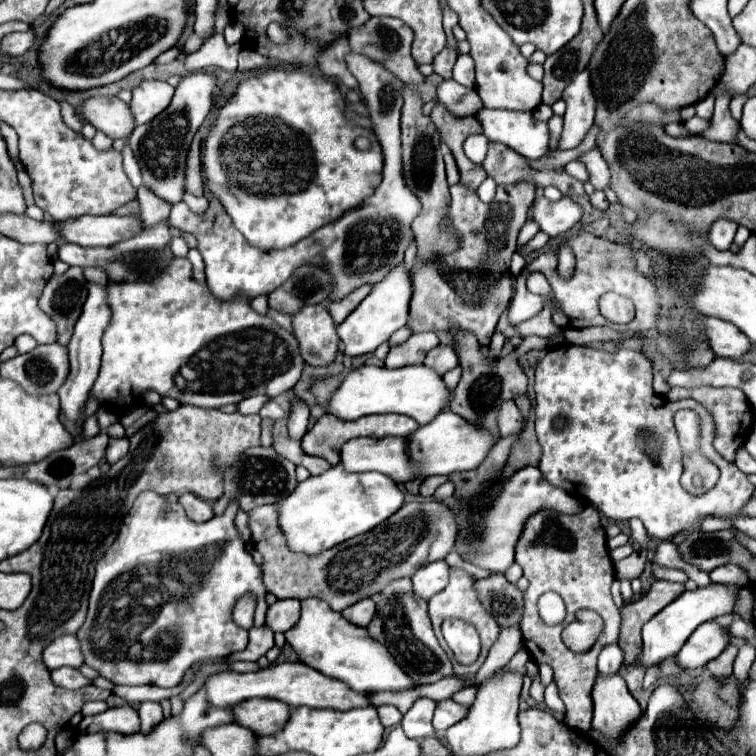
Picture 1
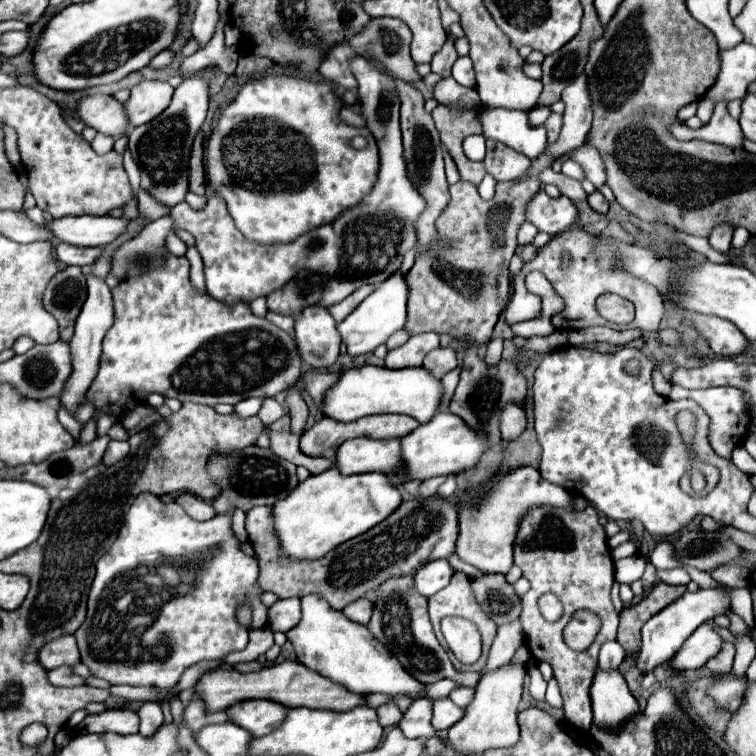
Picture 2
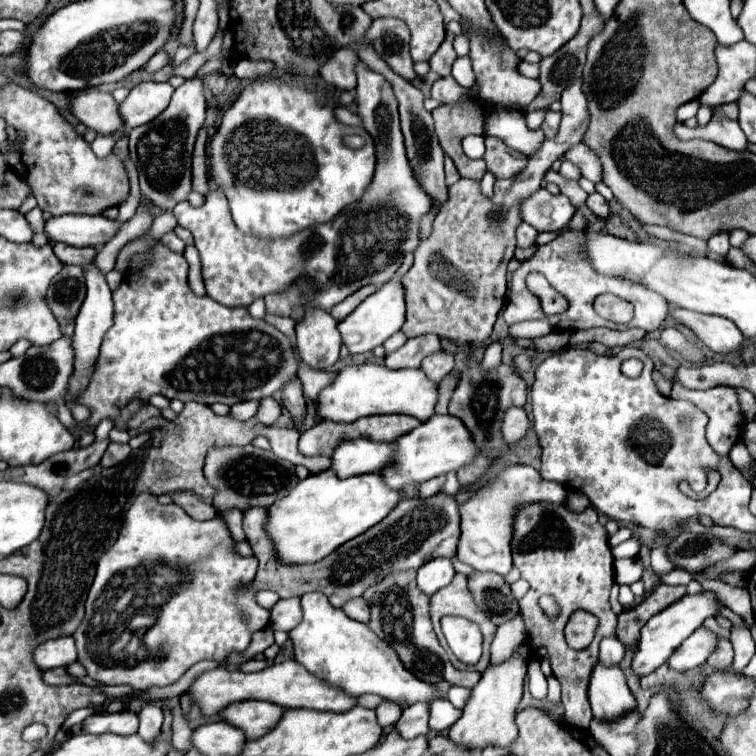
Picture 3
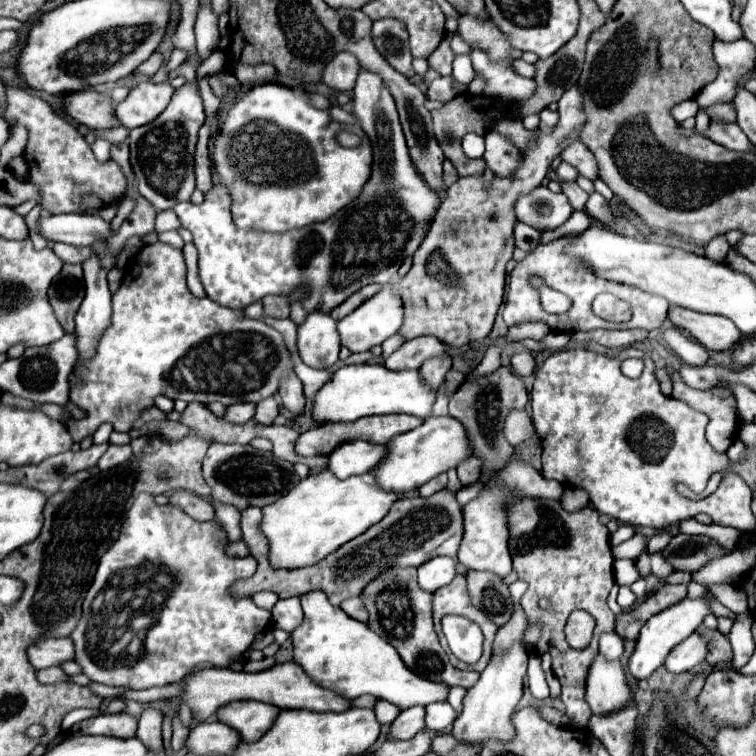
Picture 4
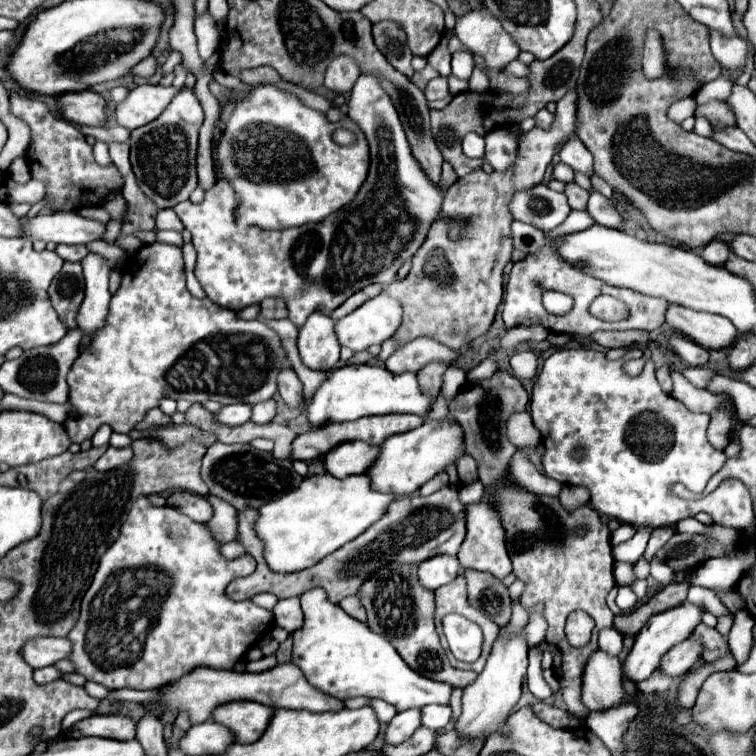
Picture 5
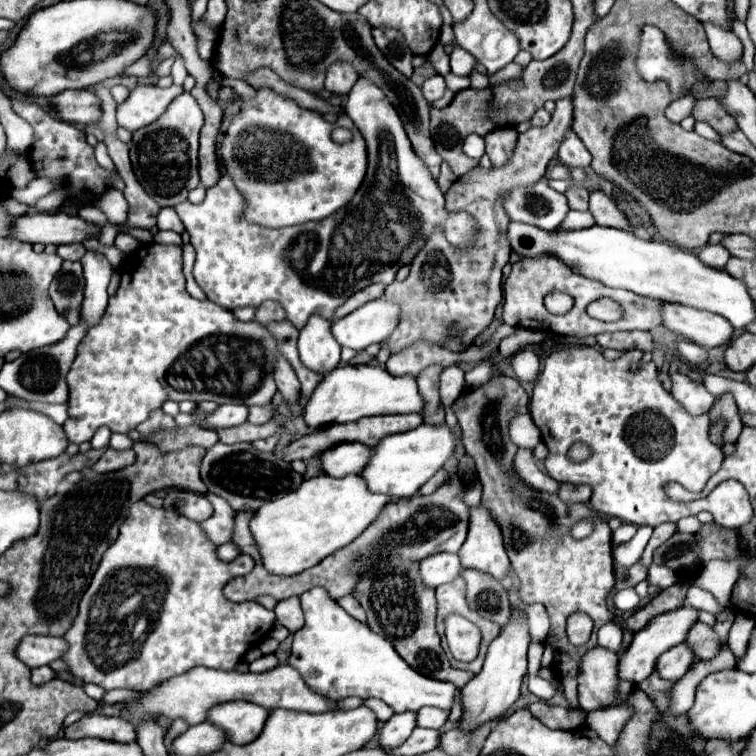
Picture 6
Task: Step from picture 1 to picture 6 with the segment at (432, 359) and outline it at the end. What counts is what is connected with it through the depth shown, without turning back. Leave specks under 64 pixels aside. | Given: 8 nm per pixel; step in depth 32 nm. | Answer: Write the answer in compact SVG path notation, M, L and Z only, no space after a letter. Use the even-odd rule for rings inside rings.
M430 366L418 376L418 388L424 398L424 416L436 414L440 406L440 396L438 396L438 374L442 372L440 366Z

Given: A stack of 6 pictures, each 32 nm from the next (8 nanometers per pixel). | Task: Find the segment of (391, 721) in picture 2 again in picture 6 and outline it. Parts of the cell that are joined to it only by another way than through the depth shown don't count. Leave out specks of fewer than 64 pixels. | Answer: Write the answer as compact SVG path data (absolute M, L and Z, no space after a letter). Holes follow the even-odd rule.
M376 698L364 700L364 706L368 706L368 708L376 714L376 718L378 718L380 722L386 722L386 720L394 714L394 710L392 710L388 704L384 704L382 700L376 700Z

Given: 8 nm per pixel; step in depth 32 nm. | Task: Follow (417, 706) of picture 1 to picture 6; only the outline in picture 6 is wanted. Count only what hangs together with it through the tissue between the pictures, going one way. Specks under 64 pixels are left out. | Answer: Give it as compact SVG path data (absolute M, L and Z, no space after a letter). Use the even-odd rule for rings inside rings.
M416 712L394 714L388 722L384 722L384 726L378 732L378 748L384 752L398 748L404 740L408 740L414 728L416 728Z

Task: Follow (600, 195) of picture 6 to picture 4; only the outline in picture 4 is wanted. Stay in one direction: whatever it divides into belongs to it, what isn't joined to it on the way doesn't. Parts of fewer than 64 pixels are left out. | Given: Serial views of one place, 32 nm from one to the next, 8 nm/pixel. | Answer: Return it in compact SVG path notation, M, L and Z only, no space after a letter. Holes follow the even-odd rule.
M592 192L592 194L590 194L590 198L588 198L588 202L586 202L586 210L588 210L588 214L590 214L594 220L602 222L604 226L612 226L612 224L616 222L616 216L614 216L614 212L610 210L608 200L606 200L602 194L598 194L598 192Z

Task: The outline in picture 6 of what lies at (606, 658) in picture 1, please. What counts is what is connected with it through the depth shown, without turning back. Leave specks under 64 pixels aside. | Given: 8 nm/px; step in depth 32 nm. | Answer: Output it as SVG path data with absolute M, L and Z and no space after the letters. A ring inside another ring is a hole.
M614 620L604 624L604 628L598 630L598 644L618 652L620 644L622 644L622 628L620 628L620 624L614 622Z

